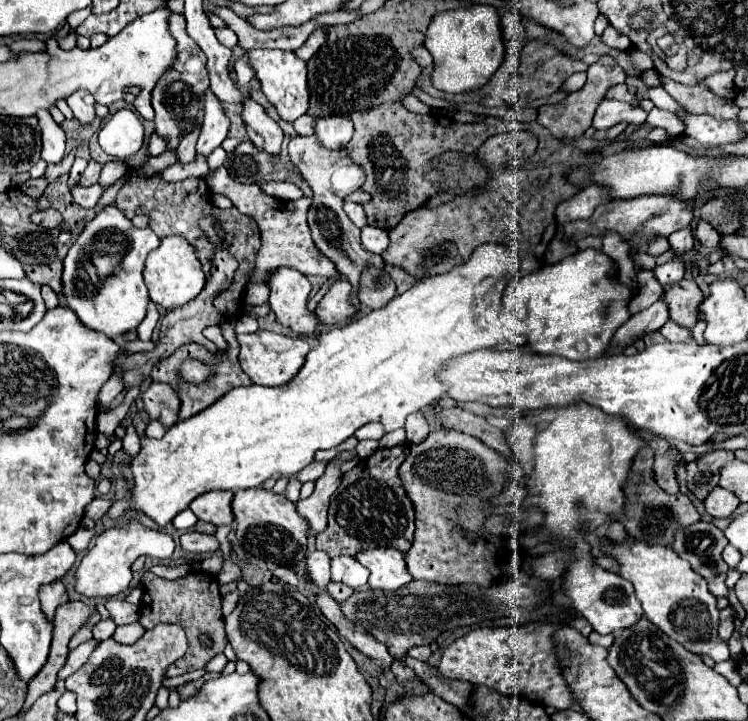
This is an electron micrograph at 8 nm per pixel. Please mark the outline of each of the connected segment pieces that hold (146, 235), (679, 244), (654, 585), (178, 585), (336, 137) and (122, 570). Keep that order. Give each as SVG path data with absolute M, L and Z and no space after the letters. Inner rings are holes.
M113 203L113 205L107 205L103 207L85 227L83 231L77 235L75 243L71 245L65 261L63 261L63 303L65 307L69 307L71 311L75 311L75 315L79 317L79 321L85 325L85 327L91 327L93 331L101 331L105 333L107 337L115 339L131 329L137 329L137 325L145 319L147 315L147 303L149 303L149 291L143 283L143 267L145 267L145 257L151 249L159 247L159 237L147 227L147 229L137 229L127 217L125 213ZM105 229L117 229L121 233L125 233L125 255L123 255L123 261L119 265L119 269L109 277L105 279L103 283L103 289L99 289L99 293L95 293L93 297L87 297L83 299L77 291L75 291L75 277L77 277L77 267L85 255L85 247L95 243L95 237L99 231L105 231Z
M681 229L677 233L673 233L671 237L667 237L671 248L675 249L677 253L684 253L694 247L695 240L691 229Z
M625 541L619 545L605 545L603 551L617 559L621 575L635 587L635 595L643 605L645 617L657 625L667 637L681 643L695 655L709 655L715 663L729 659L729 643L719 639L719 609L717 601L707 589L707 581L691 569L687 561L675 555L673 549L661 545L647 545L643 541Z
M147 571L143 575L141 583L143 583L143 597L141 597L141 609L139 609L141 611L139 623L143 627L153 627L159 623L177 623L185 629L187 639L189 639L187 653L167 669L167 677L203 669L207 661L211 661L215 655L223 653L223 649L227 647L227 635L223 629L223 617L221 617L219 583L213 575L203 573L203 571L191 571L191 573L187 573L187 577L179 577L175 581L165 581L165 579L153 575L151 571ZM201 633L207 633L213 639L211 649L203 649L199 645L197 637Z
M325 117L315 123L315 137L327 149L345 149L353 135L349 117Z
M135 521L129 527L107 529L97 537L93 549L89 549L85 553L79 567L75 569L75 591L81 597L115 597L129 587L129 583L131 583L131 563L139 555L169 559L173 549L175 549L173 539L167 533L145 529Z

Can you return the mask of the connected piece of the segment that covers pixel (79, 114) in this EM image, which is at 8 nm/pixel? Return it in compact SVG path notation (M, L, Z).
M77 91L77 93L73 93L73 95L67 99L67 105L71 107L75 119L77 119L83 127L91 125L93 119L97 117L97 115L95 115L95 99L93 99L87 91Z

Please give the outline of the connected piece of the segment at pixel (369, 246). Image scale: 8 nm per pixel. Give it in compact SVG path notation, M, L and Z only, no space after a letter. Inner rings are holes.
M365 225L361 229L361 243L367 251L371 253L383 253L389 245L389 235L385 229L379 229L379 227L371 227L371 225Z

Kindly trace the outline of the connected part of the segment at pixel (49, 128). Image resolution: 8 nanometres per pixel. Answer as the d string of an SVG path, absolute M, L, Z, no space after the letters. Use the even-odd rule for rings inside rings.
M37 111L35 117L39 119L39 127L41 127L41 141L43 141L41 159L47 163L61 161L65 155L65 133L63 133L63 129L53 121L49 111Z

